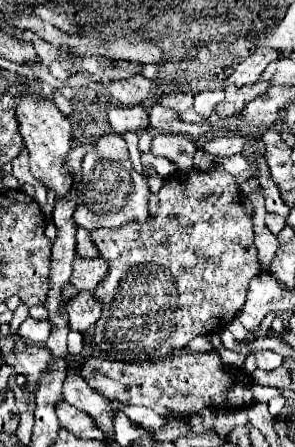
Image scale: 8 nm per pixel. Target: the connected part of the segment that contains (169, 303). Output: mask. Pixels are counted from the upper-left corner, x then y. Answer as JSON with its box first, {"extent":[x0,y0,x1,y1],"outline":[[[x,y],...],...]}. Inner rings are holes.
{"extent":[89,165,261,363],"outline":[[[221,165],[205,173],[195,169],[189,173],[175,171],[163,181],[157,195],[161,205],[145,223],[127,223],[119,229],[97,229],[91,233],[99,257],[107,259],[109,265],[107,279],[93,291],[99,303],[103,303],[103,315],[93,329],[93,345],[89,351],[93,357],[139,363],[177,355],[189,339],[223,331],[241,311],[249,281],[261,273],[253,243],[253,221],[243,209],[243,193],[235,177]]]}

